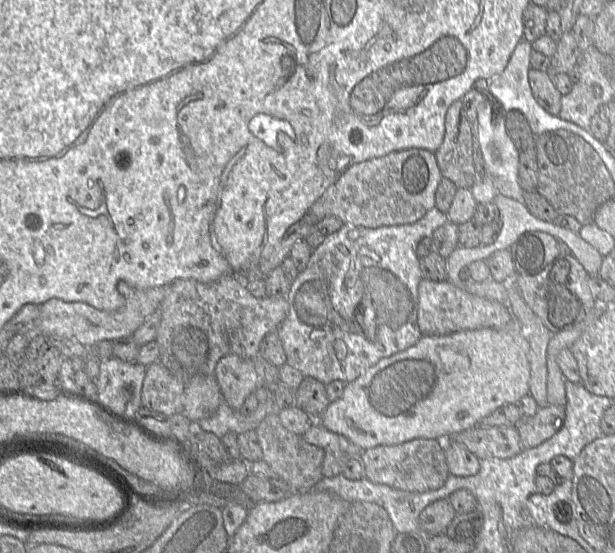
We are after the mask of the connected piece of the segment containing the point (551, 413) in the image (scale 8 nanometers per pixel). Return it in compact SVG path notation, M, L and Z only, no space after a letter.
M544 405L535 415L524 417L517 425L523 449L533 448L555 435L565 420L565 408Z

